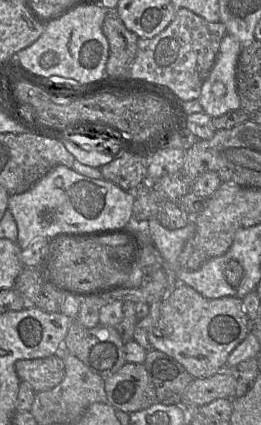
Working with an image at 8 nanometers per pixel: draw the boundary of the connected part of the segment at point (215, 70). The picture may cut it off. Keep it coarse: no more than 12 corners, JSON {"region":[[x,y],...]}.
{"region":[[226,33],[199,102],[212,118],[240,108],[242,47]]}

